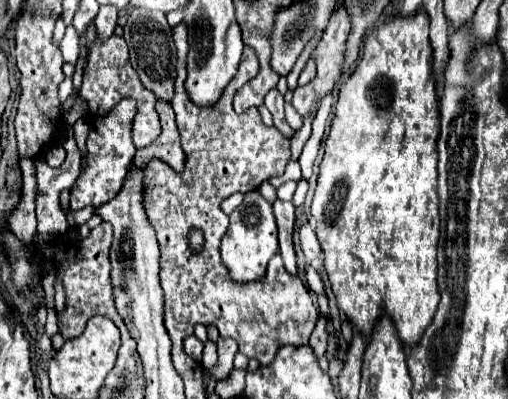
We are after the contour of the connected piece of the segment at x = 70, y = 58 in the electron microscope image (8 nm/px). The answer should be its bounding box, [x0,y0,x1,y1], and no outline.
[60,25,80,67]

